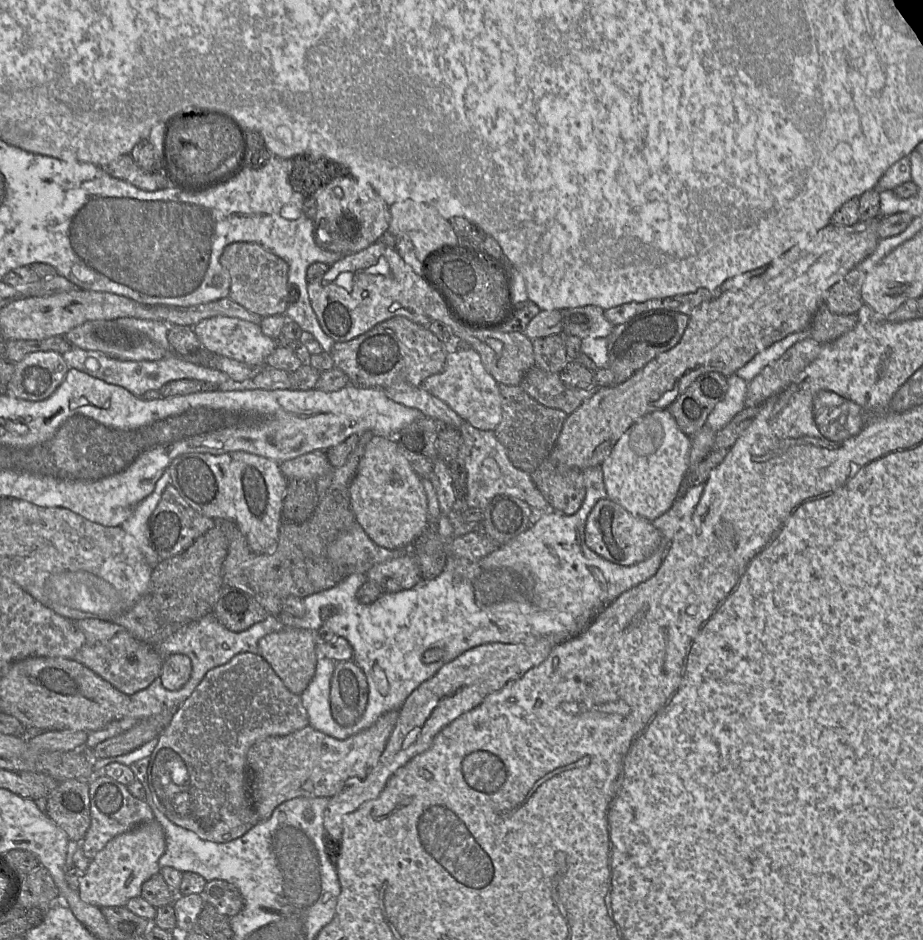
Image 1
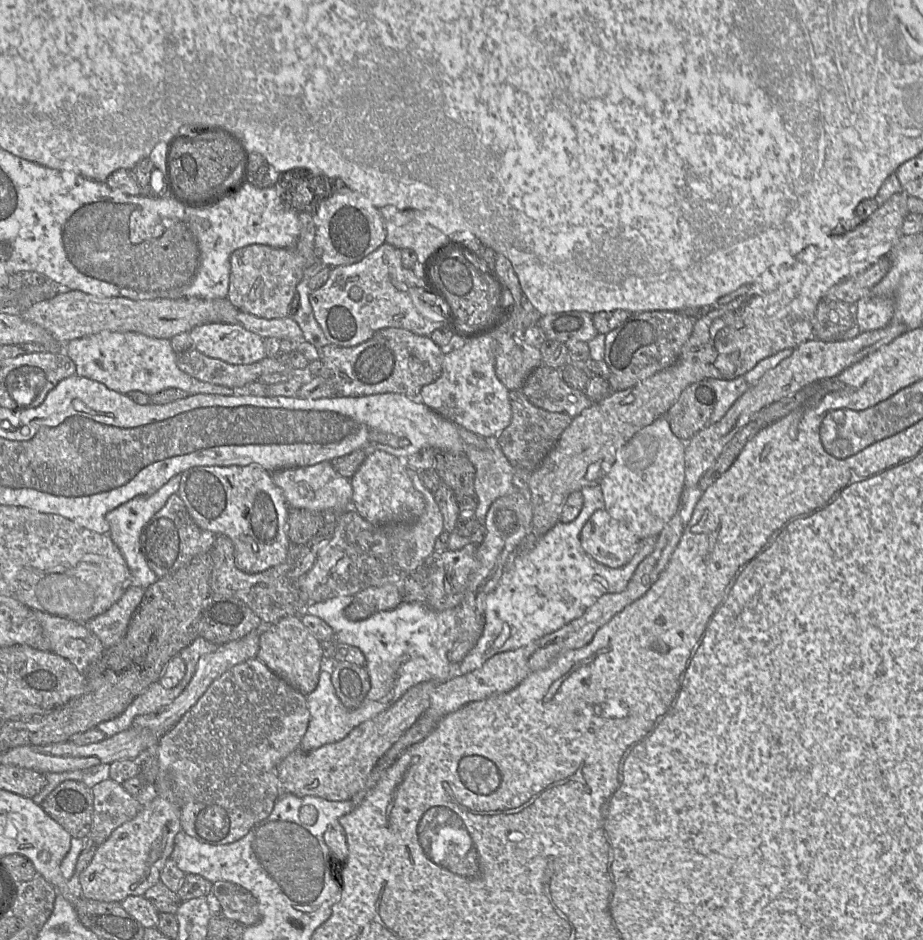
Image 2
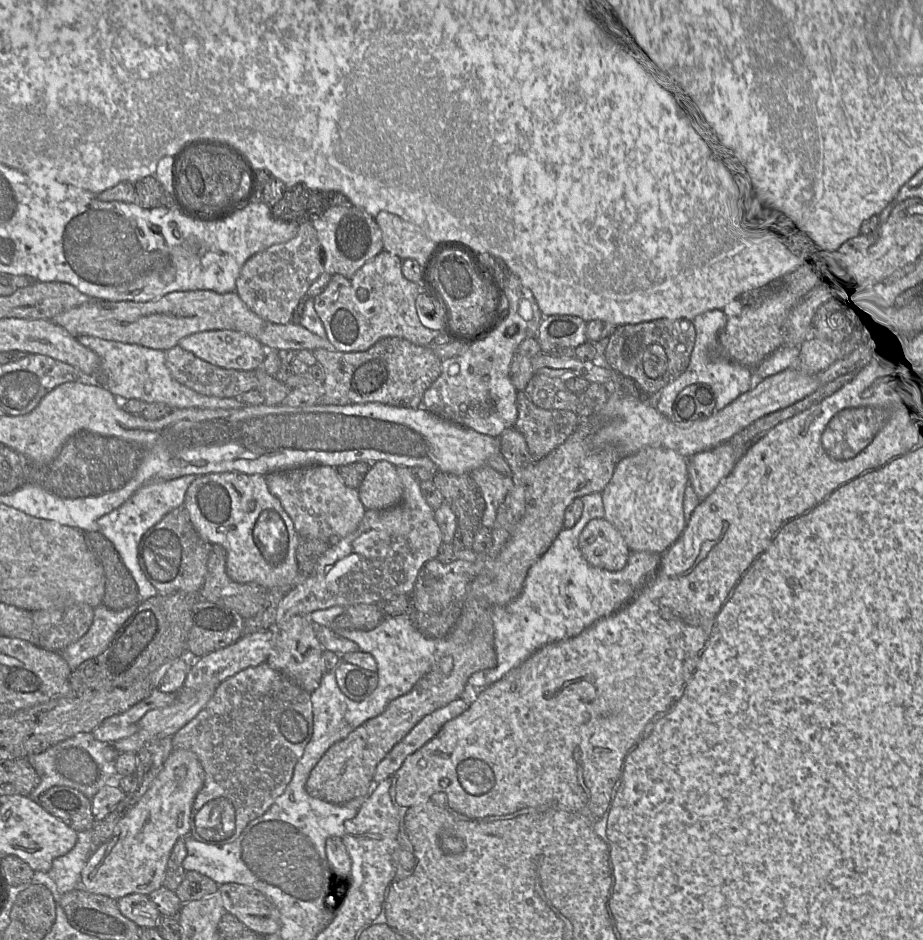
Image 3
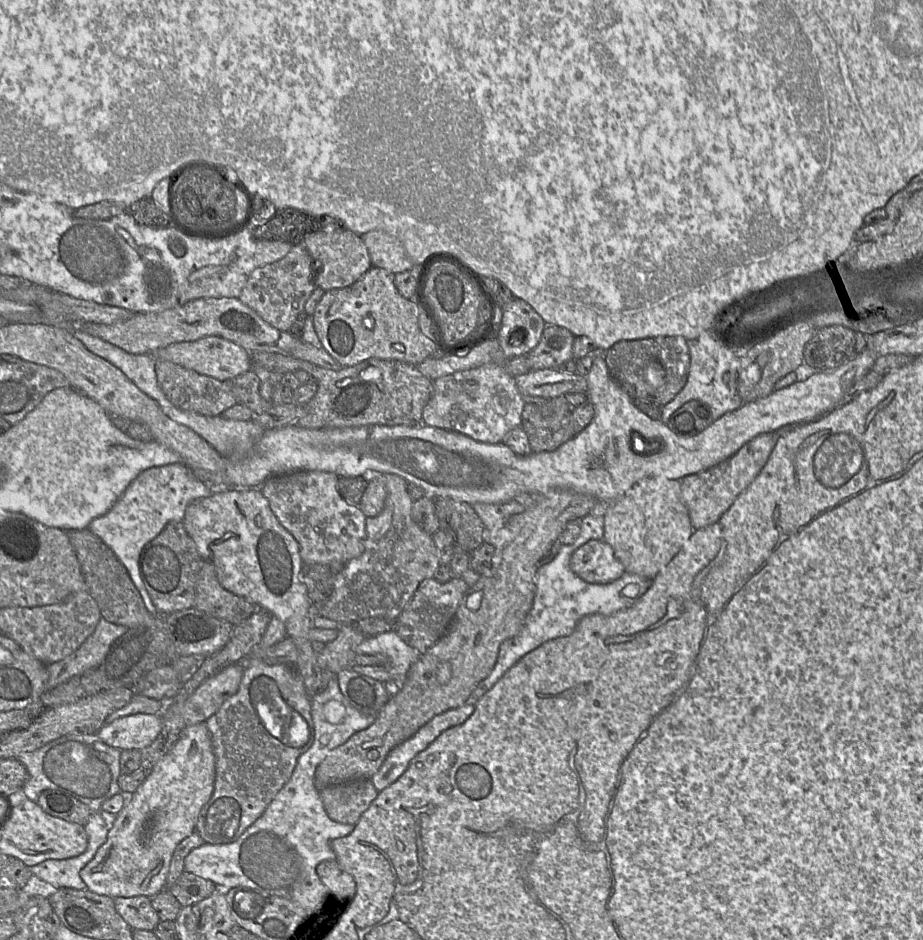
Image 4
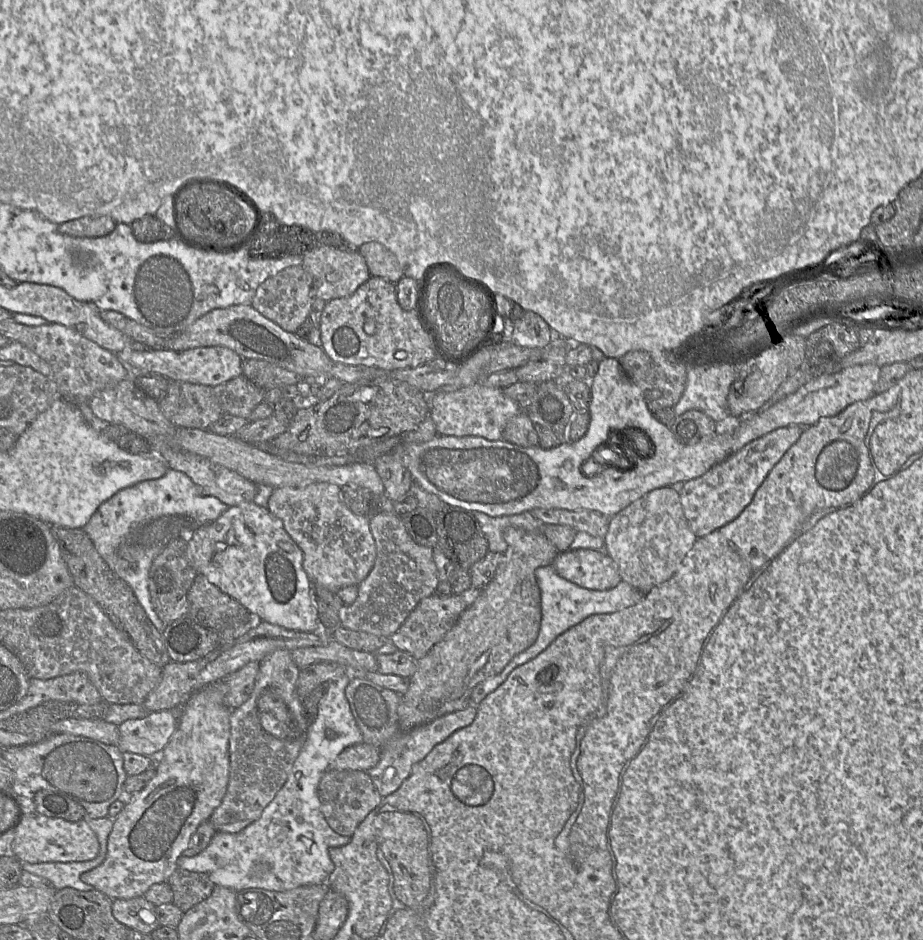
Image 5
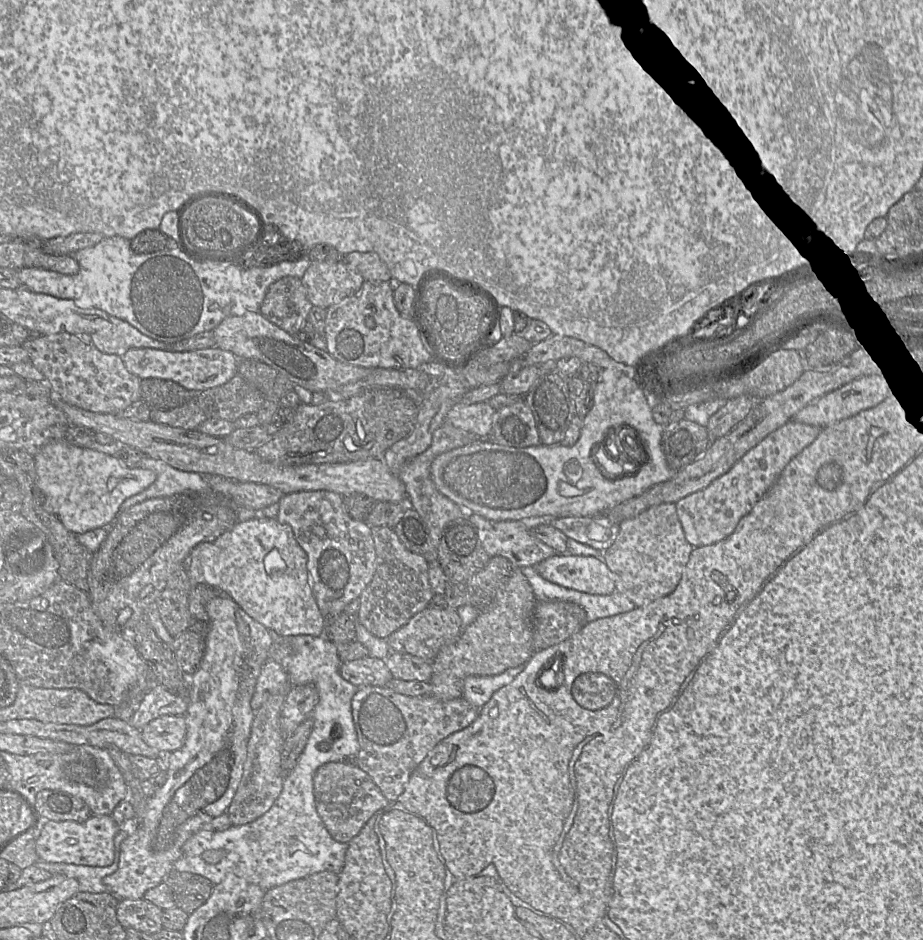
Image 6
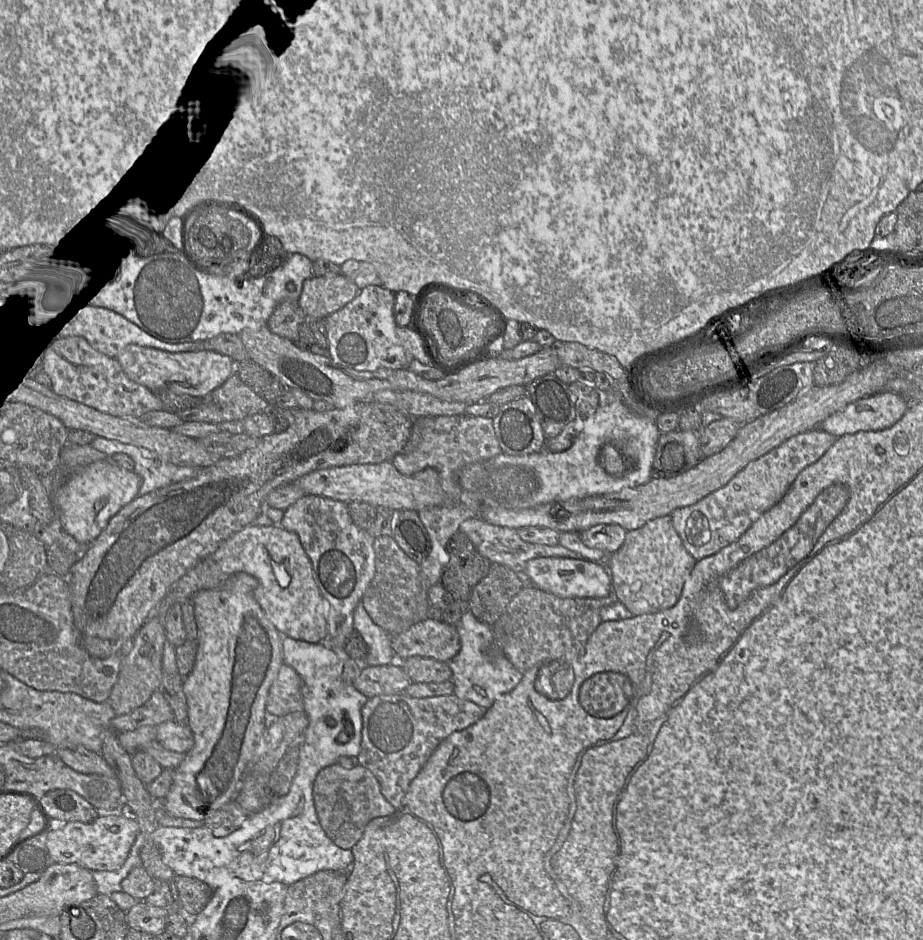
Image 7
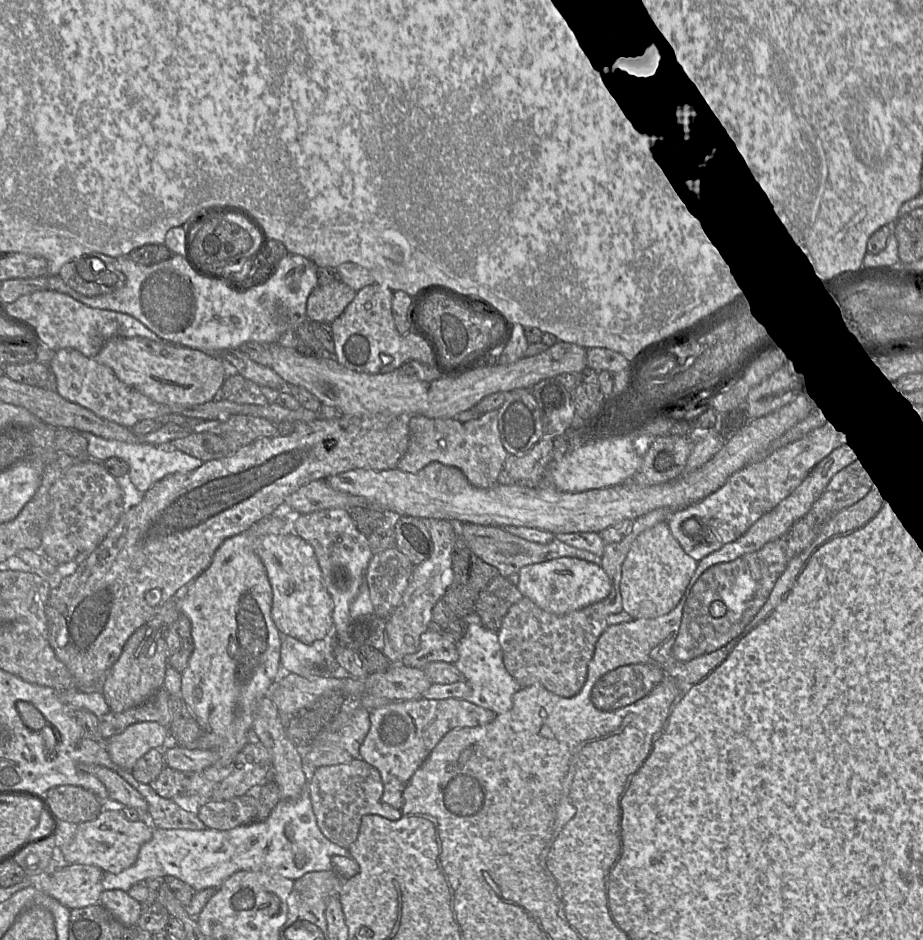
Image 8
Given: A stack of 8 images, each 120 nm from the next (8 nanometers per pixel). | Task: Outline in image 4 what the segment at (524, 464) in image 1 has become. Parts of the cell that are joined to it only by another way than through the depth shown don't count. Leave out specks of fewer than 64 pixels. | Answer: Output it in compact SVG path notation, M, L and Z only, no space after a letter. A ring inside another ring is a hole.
M564 396L545 399L542 397L524 397L522 428L527 433L533 453L553 451L574 437L572 428L572 407Z

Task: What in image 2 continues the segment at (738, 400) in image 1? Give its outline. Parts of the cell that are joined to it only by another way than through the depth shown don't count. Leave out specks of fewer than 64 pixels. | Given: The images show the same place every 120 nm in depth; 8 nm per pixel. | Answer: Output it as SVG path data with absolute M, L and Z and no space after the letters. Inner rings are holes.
M744 375L732 380L713 378L710 379L709 383L714 387L717 395L717 403L711 415L710 423L720 421L750 387Z

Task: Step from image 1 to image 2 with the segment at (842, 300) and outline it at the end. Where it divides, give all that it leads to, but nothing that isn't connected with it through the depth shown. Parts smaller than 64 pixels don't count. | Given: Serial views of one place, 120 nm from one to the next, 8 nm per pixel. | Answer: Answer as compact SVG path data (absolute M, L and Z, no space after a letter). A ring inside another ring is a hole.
M823 300L817 307L814 318L812 337L817 340L832 342L844 340L844 335L855 324L855 304L842 301Z

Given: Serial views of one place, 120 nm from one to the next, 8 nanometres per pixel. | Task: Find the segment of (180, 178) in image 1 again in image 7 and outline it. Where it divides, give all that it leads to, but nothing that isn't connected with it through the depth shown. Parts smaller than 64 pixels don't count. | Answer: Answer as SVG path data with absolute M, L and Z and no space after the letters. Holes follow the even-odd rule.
M200 204L182 216L183 251L198 266L228 264L250 255L261 243L263 230L258 221L234 205Z

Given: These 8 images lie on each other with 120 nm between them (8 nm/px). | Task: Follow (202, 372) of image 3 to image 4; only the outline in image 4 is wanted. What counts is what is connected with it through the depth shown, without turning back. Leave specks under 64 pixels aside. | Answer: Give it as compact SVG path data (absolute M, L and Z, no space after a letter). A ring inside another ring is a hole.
M156 360L155 372L163 394L181 410L204 416L220 416L237 403L230 381L220 381L165 360Z

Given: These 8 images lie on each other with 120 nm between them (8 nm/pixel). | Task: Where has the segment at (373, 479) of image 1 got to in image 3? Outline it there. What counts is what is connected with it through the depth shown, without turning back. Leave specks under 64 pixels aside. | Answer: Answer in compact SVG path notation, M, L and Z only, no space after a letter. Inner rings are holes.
M383 460L369 466L357 490L365 509L383 510L398 504L402 499L403 485L397 467Z

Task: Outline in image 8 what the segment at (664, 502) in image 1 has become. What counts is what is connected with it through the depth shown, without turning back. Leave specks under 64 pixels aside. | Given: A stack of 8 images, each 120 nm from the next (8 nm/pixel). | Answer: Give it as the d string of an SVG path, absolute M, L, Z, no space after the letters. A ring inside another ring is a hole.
M666 521L643 531L631 544L622 563L619 591L623 610L632 619L667 614L681 600L697 565L674 538Z

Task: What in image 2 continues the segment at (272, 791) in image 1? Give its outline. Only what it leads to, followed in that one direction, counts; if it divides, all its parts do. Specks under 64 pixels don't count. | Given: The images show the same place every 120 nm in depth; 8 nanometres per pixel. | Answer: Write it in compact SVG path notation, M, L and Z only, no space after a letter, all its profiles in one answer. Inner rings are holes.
M424 682L412 687L391 707L353 729L339 742L309 752L299 749L287 756L278 766L281 796L315 796L329 801L353 799L364 788L380 758L428 710L438 683L442 682Z

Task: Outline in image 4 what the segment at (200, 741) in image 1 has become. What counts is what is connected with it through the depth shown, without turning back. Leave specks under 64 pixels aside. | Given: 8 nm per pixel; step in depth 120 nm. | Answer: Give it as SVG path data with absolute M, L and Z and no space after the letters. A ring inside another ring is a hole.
M250 656L238 691L205 721L215 755L215 784L211 799L201 809L196 832L208 844L228 844L237 840L265 812L278 792L290 780L299 757L313 744L315 729L311 698L292 665L264 663Z

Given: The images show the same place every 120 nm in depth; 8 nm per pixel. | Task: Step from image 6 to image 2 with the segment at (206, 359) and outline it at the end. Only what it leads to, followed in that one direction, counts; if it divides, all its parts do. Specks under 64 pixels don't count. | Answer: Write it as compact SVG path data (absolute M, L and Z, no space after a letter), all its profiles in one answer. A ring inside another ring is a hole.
M209 323L190 331L193 348L233 365L249 365L266 357L264 339L239 324Z

